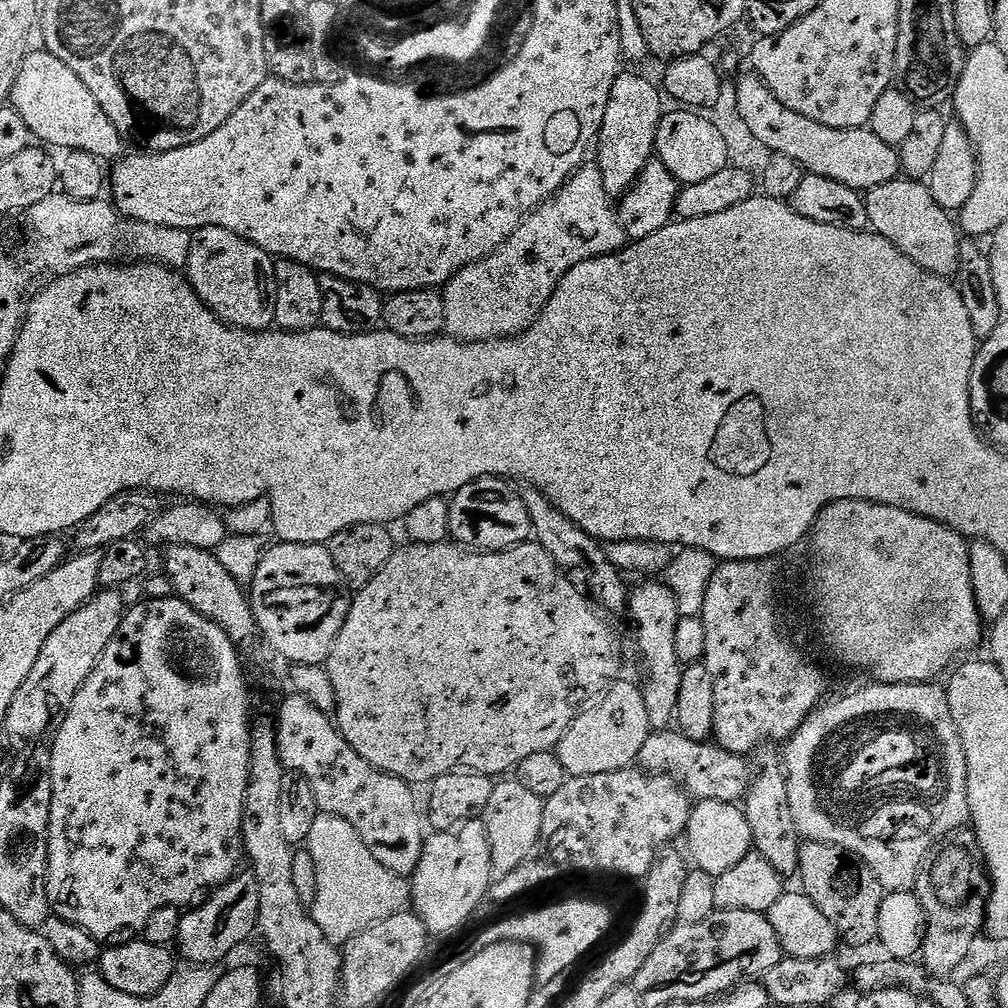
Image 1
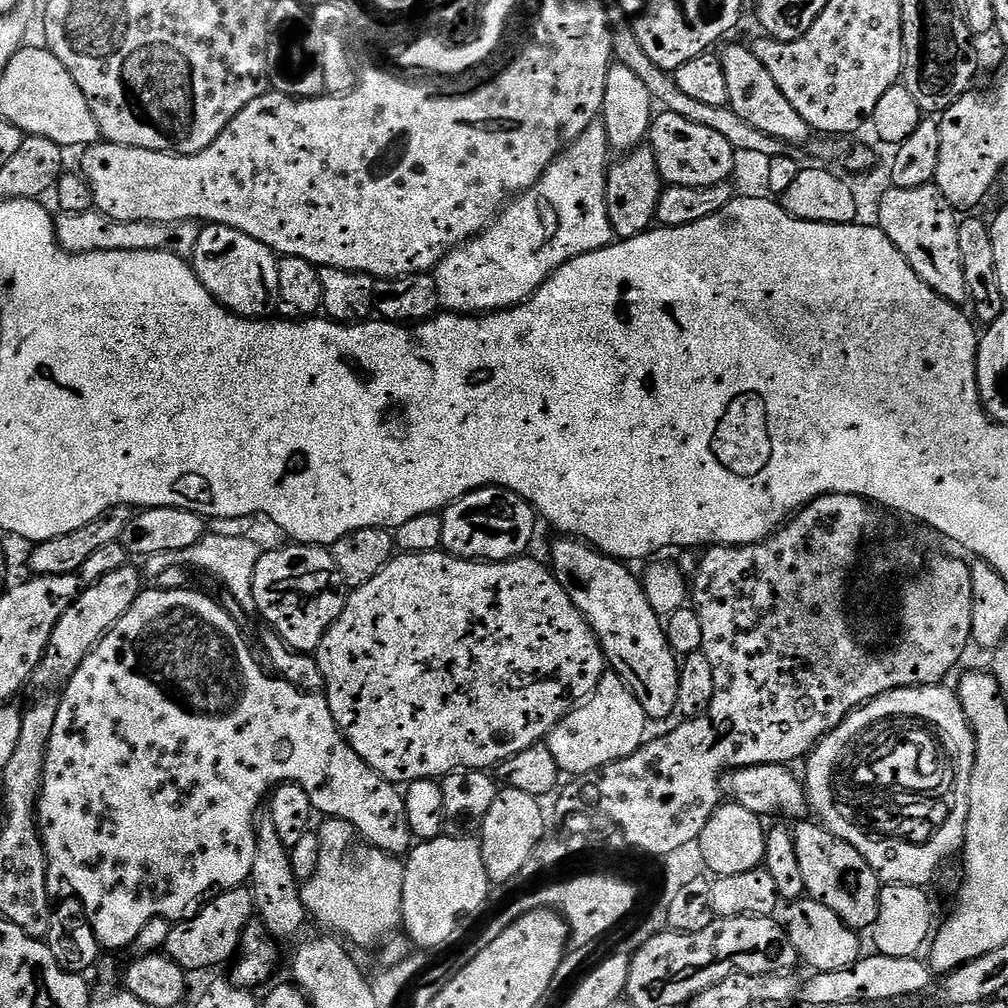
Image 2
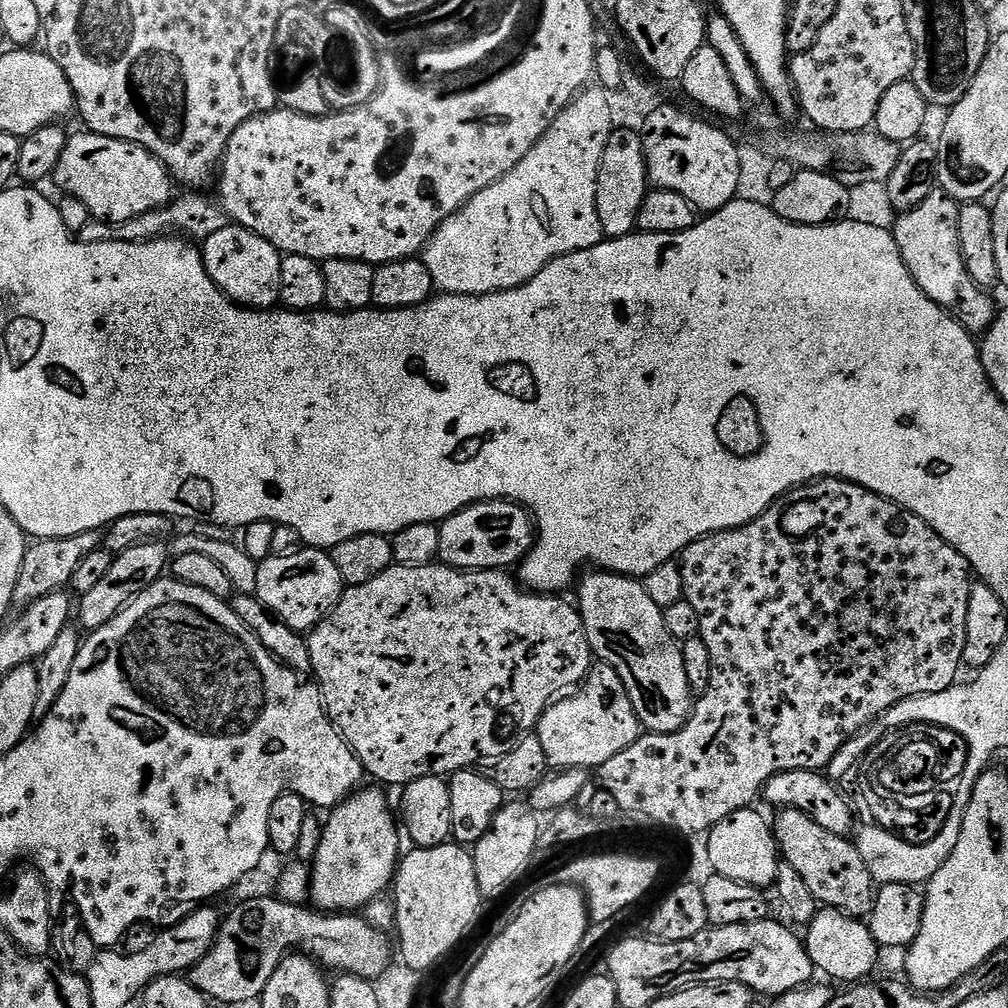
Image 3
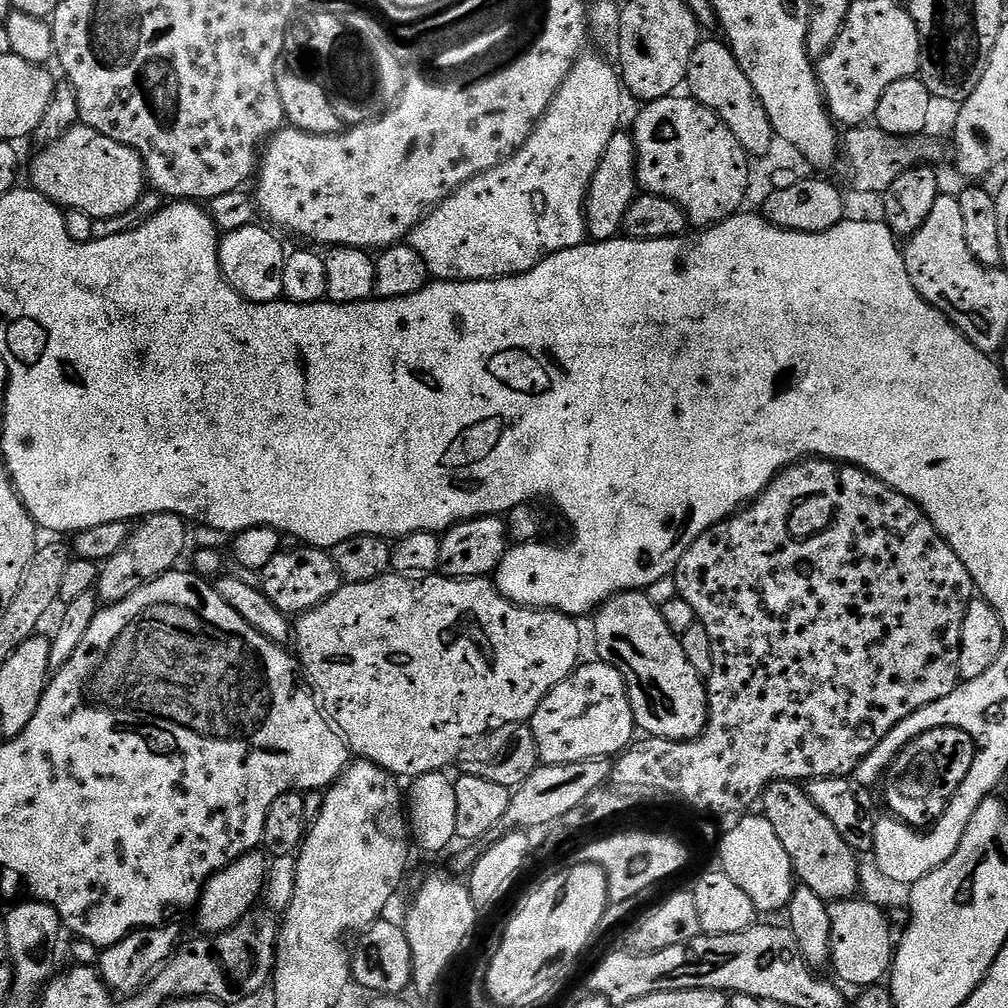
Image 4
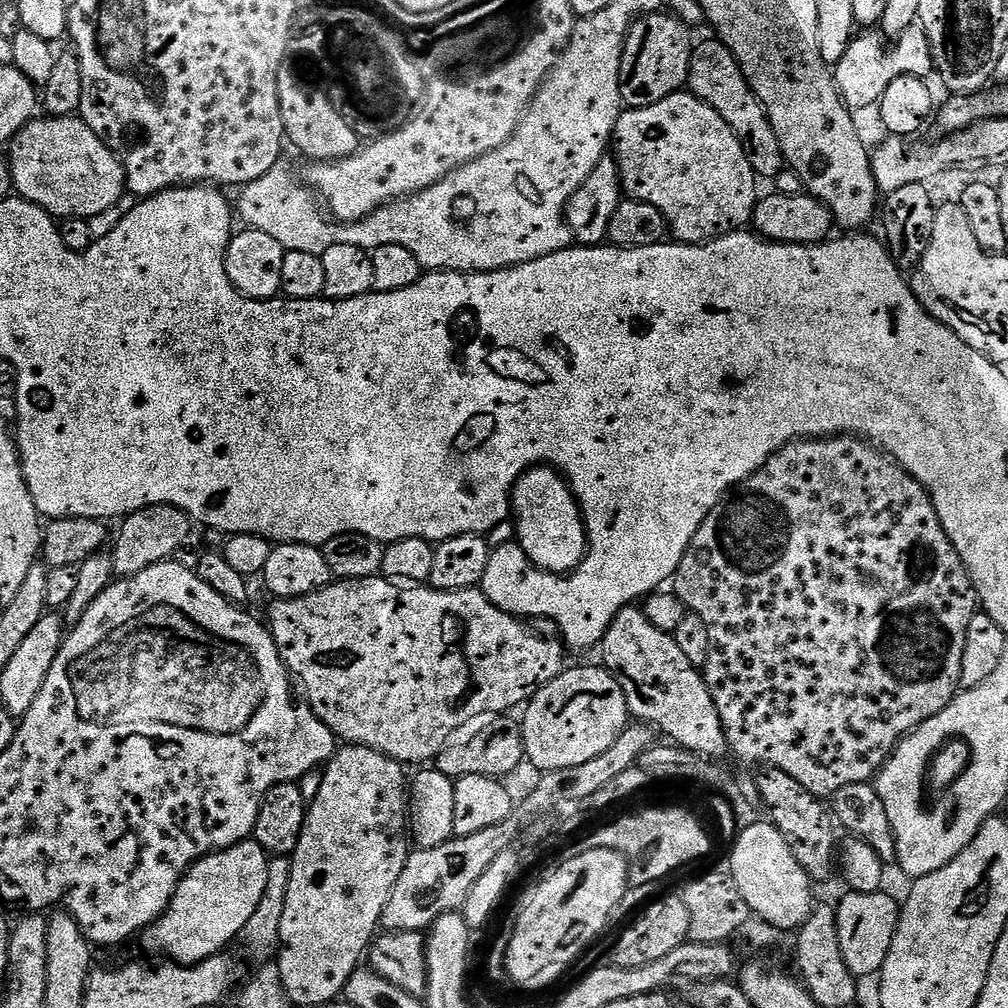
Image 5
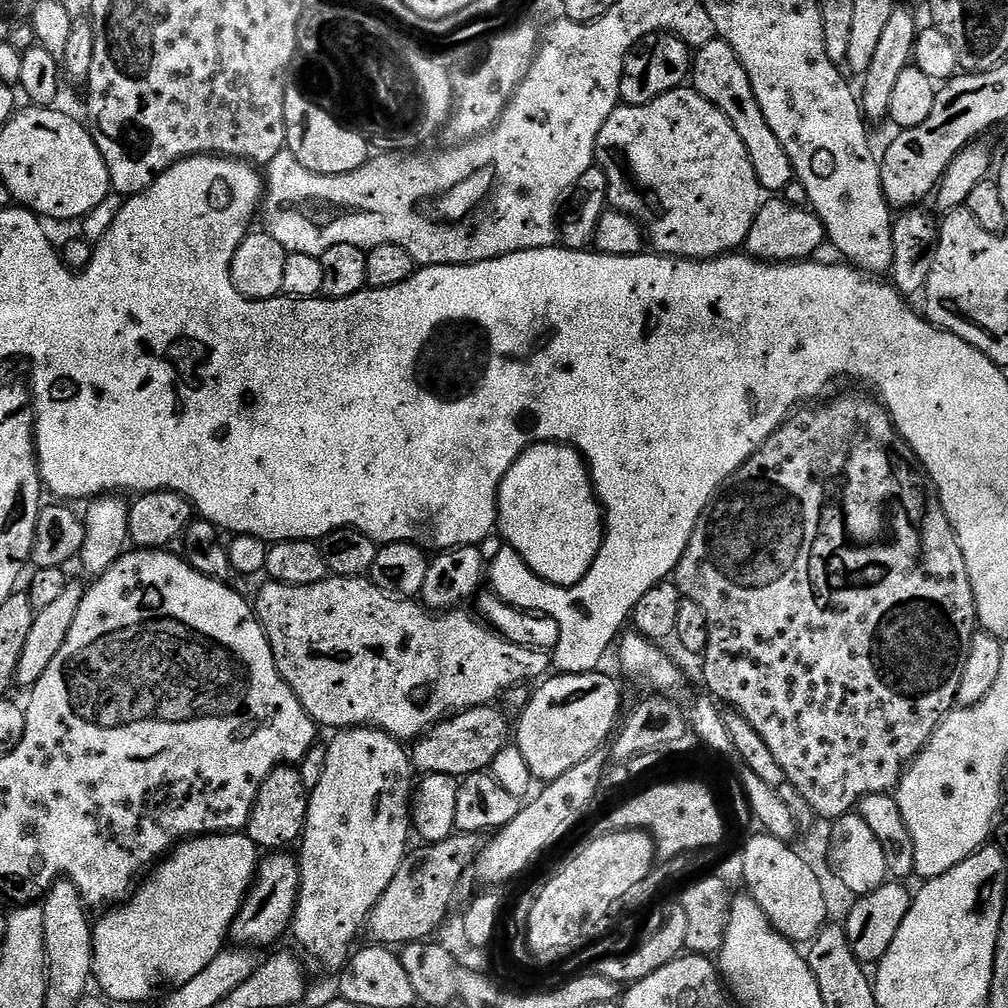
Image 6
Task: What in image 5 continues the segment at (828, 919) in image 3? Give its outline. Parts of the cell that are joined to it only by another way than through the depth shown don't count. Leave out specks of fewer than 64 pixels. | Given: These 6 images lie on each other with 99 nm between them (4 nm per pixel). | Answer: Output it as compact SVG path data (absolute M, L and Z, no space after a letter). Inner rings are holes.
M849 891L847 895L841 898L840 904L835 905L842 958L846 958L846 966L850 966L850 970L857 978L875 977L886 962L886 954L890 954L894 934L898 930L901 905L881 891L874 893Z

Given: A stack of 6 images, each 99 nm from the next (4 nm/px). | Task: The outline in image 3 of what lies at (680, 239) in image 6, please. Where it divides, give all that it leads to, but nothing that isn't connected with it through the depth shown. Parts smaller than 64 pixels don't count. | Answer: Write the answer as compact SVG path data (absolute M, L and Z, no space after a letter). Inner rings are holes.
M672 107L655 110L642 131L648 179L655 187L682 194L686 202L696 207L697 213L722 210L722 206L737 199L739 193L736 191L740 188L742 175L740 148L722 129Z

